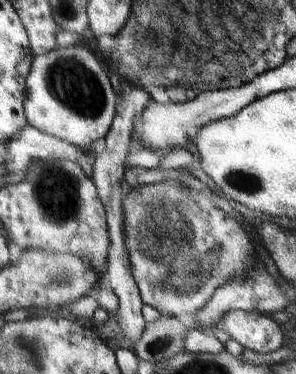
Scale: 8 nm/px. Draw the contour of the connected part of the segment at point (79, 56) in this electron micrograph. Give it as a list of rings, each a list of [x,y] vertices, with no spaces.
[[[81,44],[35,55],[26,77],[24,110],[29,125],[85,149],[108,134],[116,112],[117,93],[101,69],[98,55]]]

